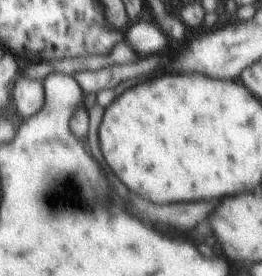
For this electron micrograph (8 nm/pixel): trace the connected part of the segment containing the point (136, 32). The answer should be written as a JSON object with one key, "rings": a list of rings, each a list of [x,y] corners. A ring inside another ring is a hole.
{"rings":[[[141,20],[129,28],[127,42],[139,54],[139,58],[153,58],[161,54],[167,44],[167,38],[157,24],[147,24],[145,20]]]}

